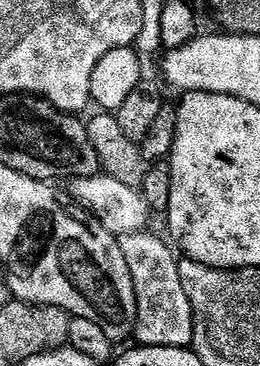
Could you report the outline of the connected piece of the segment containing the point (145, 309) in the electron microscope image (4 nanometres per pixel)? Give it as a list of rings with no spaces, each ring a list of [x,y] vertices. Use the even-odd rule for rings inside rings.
[[[145,231],[128,233],[118,241],[118,257],[129,279],[132,280],[131,294],[136,299],[134,341],[137,346],[183,346],[186,341],[185,326],[184,329],[180,326],[180,320],[183,317],[185,320],[186,317],[186,302],[180,286],[178,257],[170,248],[169,242],[161,237],[155,237],[152,231]]]

